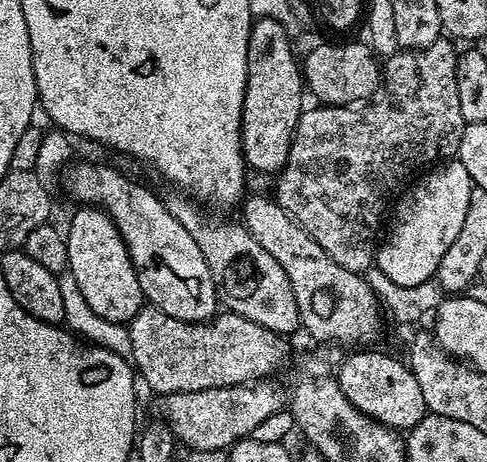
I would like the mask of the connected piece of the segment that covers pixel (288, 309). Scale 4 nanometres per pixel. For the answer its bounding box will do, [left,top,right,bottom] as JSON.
[164,194,302,337]

